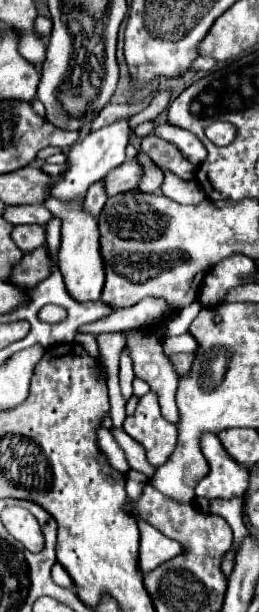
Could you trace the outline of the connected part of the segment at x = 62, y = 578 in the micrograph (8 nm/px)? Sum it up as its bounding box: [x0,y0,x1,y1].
[53,562,73,590]

